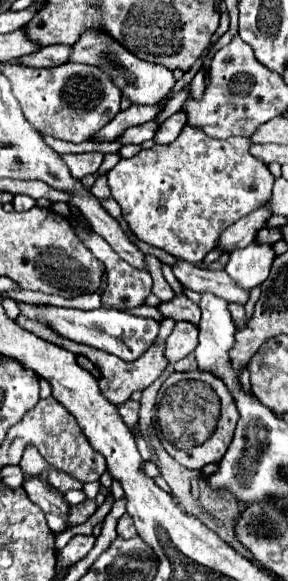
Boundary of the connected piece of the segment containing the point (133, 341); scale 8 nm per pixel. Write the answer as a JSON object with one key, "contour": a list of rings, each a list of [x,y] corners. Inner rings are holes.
{"contour":[[[17,302],[21,316],[27,316],[31,320],[43,322],[51,326],[59,336],[69,338],[79,344],[87,344],[93,348],[103,348],[105,352],[113,352],[125,362],[137,360],[143,352],[149,350],[153,344],[161,322],[153,318],[143,318],[143,316],[133,316],[123,310],[111,310],[111,308],[97,308],[97,310],[73,310],[73,308],[57,308],[57,306],[43,306],[43,304],[27,304],[27,302]]]}

